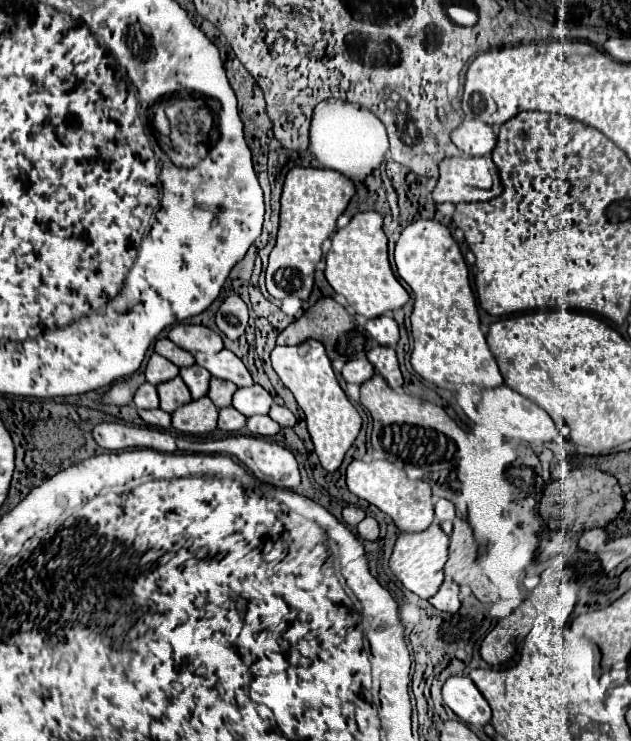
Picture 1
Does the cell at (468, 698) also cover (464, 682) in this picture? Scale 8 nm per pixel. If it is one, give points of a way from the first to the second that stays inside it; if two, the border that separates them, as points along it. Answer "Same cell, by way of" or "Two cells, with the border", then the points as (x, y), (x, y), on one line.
Same cell, by way of (469, 697)

